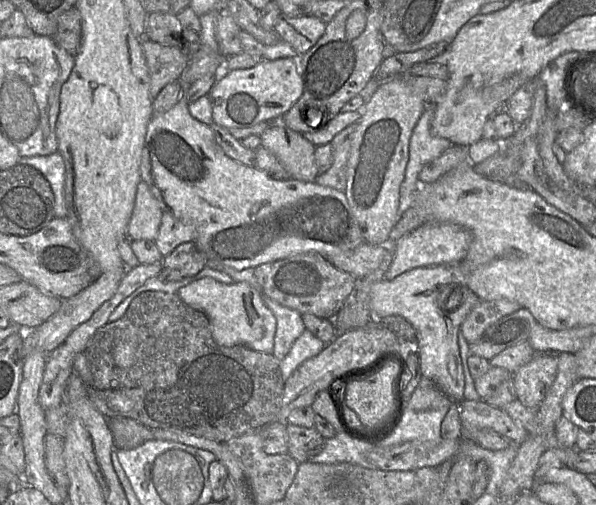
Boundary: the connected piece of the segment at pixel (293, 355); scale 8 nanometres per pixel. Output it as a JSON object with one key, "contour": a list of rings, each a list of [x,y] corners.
{"contour":[[[306,328],[294,341],[287,355],[279,362],[283,379],[287,379],[305,360],[318,355],[325,345]]]}

